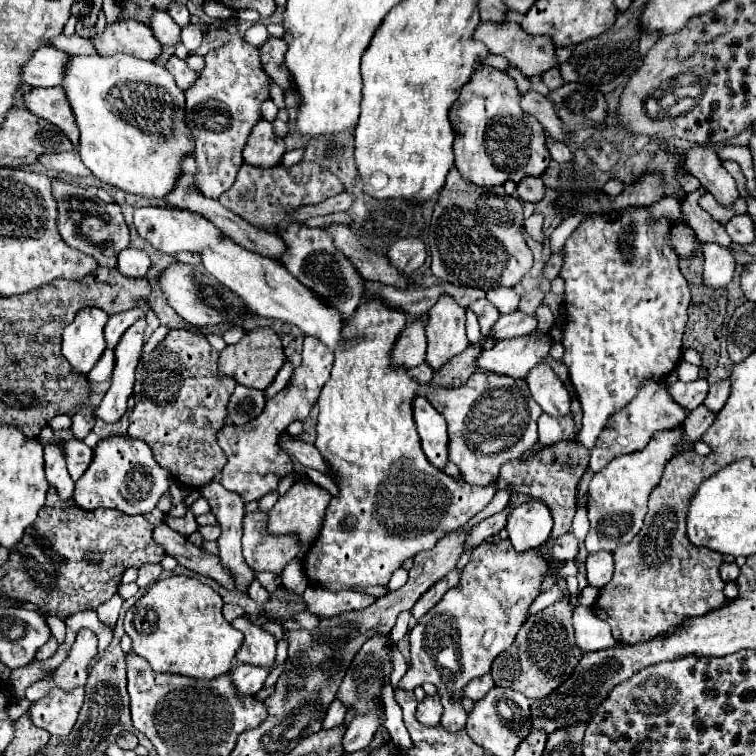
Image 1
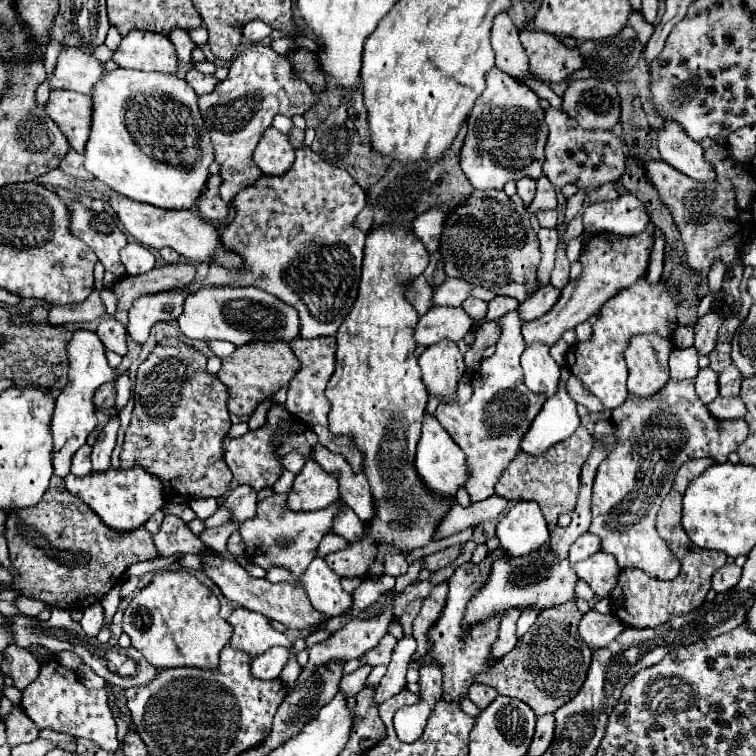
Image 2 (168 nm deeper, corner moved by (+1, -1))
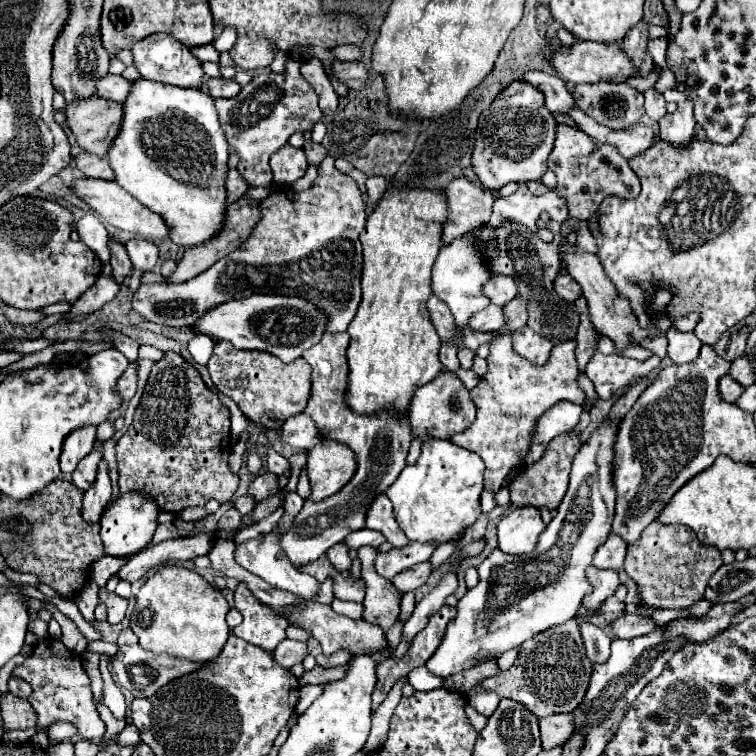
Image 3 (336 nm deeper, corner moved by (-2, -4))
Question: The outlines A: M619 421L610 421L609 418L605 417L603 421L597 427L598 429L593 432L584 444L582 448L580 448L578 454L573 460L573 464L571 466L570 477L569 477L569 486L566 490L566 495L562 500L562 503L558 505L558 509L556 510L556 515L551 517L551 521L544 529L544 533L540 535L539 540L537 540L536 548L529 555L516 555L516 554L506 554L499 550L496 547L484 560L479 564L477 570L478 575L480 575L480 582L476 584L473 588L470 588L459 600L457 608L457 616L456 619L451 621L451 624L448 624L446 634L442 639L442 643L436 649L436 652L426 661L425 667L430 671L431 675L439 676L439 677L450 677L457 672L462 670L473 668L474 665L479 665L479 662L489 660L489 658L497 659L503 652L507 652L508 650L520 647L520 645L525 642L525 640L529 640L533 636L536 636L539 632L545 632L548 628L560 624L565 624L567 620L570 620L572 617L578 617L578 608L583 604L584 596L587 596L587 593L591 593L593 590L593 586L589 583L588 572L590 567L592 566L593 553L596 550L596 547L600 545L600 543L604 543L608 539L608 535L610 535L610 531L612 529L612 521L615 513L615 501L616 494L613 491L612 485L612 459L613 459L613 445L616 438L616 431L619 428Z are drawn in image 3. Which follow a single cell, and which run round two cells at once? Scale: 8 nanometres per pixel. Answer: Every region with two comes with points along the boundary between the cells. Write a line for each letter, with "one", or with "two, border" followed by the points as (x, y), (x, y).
A: one

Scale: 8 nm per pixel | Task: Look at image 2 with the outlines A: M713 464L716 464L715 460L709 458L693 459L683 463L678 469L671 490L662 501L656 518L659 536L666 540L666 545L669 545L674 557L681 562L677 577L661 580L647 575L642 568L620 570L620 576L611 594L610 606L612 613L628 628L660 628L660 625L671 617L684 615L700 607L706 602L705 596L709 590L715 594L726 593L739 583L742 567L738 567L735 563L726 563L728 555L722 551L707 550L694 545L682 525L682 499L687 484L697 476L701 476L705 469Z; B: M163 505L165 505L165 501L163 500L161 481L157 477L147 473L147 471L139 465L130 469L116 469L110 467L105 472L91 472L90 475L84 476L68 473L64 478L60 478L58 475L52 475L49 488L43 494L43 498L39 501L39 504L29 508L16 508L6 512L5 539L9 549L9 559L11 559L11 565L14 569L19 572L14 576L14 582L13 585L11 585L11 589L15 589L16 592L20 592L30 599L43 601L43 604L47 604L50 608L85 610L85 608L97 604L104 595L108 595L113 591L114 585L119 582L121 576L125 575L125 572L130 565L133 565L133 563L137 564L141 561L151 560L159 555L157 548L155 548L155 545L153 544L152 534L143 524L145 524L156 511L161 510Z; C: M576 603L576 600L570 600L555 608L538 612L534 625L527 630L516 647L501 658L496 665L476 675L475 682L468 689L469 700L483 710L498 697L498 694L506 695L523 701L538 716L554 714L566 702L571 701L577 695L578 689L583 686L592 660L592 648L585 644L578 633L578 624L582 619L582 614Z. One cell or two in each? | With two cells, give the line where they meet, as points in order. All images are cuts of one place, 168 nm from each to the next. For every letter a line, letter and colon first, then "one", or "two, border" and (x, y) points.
A: two, border (726, 563), (710, 577), (711, 589)
B: two, border (63, 478), (64, 486), (110, 528), (126, 532), (143, 526)
C: two, border (475, 681), (488, 684), (498, 693)

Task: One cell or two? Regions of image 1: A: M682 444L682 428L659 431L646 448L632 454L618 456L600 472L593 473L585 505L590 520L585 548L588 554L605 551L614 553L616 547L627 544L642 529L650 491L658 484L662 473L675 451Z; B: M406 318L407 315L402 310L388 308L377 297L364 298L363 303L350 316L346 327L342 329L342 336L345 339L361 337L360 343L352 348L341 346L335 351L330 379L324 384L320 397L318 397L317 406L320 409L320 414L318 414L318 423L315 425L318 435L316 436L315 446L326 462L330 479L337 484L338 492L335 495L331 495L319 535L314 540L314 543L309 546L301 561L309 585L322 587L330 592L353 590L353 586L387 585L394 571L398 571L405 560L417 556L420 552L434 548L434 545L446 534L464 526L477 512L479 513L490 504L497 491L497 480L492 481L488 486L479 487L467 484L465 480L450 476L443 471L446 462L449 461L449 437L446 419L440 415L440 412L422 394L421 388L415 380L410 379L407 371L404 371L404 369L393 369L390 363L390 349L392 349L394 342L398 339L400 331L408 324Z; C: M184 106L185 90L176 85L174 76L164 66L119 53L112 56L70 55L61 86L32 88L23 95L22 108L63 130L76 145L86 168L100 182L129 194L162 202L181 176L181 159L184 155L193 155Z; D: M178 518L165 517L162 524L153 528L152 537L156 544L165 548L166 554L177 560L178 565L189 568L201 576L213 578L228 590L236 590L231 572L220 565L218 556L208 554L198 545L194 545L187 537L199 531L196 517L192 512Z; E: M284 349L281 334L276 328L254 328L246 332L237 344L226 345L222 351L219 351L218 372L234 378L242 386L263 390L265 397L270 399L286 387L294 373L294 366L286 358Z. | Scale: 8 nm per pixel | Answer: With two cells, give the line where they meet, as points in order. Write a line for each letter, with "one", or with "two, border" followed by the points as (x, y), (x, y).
A: one
B: two, border (420, 392), (411, 400), (412, 419), (415, 423), (423, 454), (431, 463), (442, 470)
C: two, border (61, 86), (77, 126), (78, 140), (76, 146)
D: two, border (164, 521), (169, 527), (186, 537)
E: two, border (287, 359), (275, 375), (265, 390)

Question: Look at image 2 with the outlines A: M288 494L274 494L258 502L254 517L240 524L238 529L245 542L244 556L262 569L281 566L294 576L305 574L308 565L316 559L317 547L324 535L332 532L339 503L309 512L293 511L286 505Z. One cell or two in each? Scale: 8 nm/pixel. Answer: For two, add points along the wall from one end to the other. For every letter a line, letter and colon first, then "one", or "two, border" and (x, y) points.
A: one

